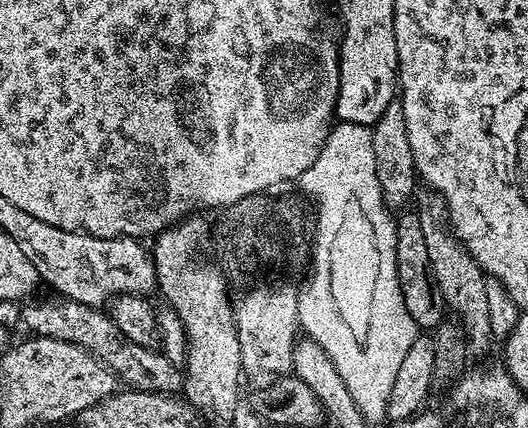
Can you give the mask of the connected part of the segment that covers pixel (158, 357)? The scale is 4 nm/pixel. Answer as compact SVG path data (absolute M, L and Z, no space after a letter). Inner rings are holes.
M52 297L29 301L23 307L23 323L30 327L34 336L51 337L55 341L67 341L90 351L100 359L126 388L150 391L156 395L172 395L183 387L182 368L174 365L160 350L143 348L120 332L109 313L96 307L76 303L74 299Z

